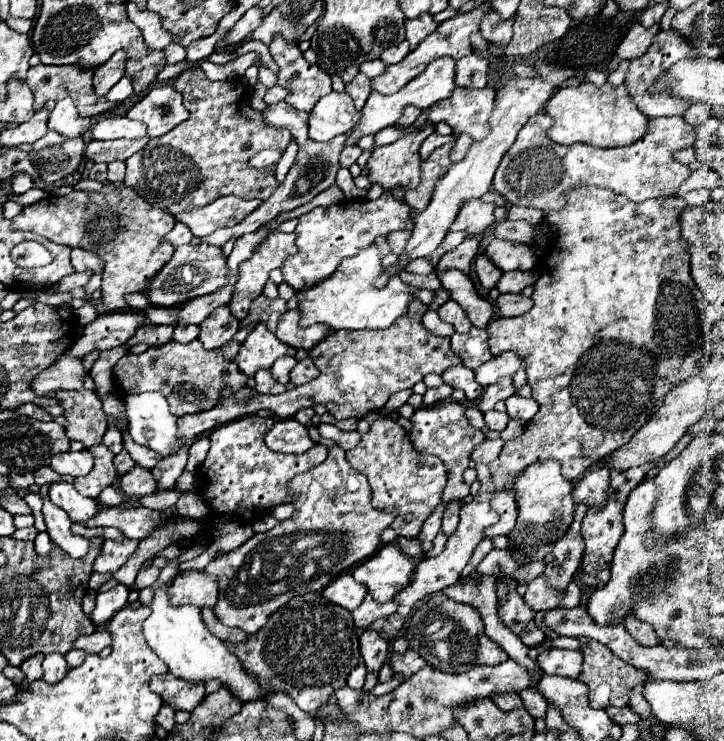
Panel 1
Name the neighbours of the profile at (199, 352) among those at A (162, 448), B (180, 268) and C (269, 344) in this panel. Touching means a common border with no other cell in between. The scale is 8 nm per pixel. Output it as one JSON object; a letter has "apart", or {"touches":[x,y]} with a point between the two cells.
{"A":{"touches":[159,393]},"B":"apart","C":{"touches":[238,363]}}

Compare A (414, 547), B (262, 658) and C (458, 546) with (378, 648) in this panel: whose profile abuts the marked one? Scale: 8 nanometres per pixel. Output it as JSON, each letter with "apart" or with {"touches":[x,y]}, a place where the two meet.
{"A":"apart","B":{"touches":[358,647]},"C":{"touches":[380,633]}}

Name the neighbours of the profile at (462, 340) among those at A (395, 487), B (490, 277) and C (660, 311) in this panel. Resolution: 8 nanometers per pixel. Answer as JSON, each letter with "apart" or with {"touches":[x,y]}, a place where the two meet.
{"A":"apart","B":"apart","C":{"touches":[488,343]}}

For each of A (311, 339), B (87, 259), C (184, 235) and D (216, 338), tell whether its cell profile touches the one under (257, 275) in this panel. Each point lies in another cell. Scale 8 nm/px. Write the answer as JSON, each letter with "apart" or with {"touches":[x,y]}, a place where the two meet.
{"A":"apart","B":"apart","C":"apart","D":{"touches":[232,315]}}

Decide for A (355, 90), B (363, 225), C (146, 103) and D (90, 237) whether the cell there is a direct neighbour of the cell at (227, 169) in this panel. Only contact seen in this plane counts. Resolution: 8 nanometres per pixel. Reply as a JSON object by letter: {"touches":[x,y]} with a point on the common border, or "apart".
{"A":"apart","B":"apart","C":{"touches":[185,109]},"D":{"touches":[147,200]}}

